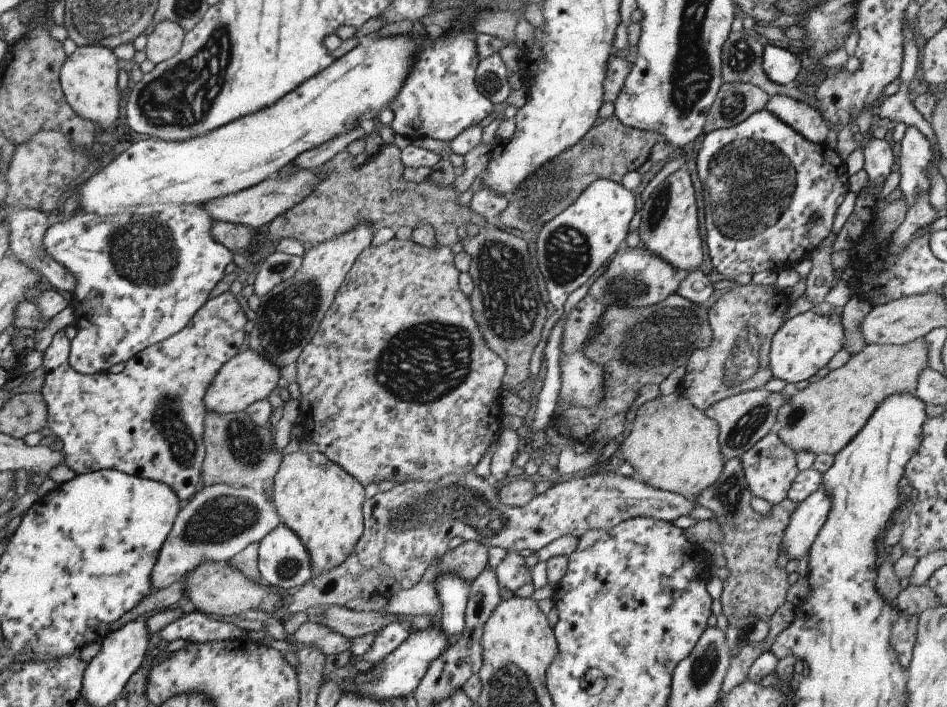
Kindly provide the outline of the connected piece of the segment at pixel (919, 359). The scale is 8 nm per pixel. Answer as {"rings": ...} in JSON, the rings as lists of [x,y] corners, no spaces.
{"rings":[[[923,337],[900,345],[868,344],[839,368],[787,398],[772,428],[793,454],[800,450],[835,454],[863,428],[873,411],[890,395],[913,395],[919,373],[927,367],[928,344]]]}

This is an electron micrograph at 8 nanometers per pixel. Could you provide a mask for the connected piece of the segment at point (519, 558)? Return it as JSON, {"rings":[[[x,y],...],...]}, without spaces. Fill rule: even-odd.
{"rings":[[[507,551],[506,557],[497,565],[495,576],[498,588],[515,592],[531,581],[531,569],[525,567],[524,554]]]}

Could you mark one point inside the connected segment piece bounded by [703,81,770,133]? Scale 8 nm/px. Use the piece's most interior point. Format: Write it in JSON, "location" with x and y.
{"location":[734,102]}

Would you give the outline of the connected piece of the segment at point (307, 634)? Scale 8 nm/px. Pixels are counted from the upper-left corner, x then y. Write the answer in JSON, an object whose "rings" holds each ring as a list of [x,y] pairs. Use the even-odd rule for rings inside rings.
{"rings":[[[309,619],[301,623],[293,636],[297,643],[304,646],[306,644],[315,645],[324,655],[343,654],[343,652],[350,651],[350,639],[321,626],[315,620]]]}

